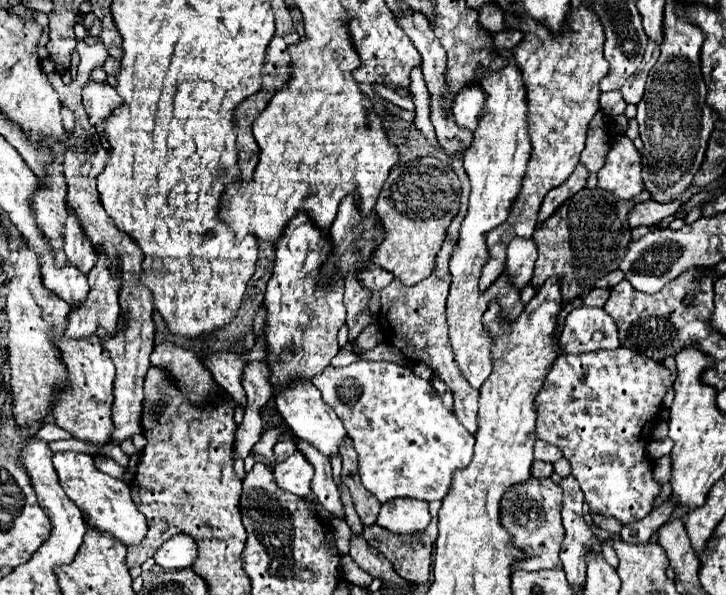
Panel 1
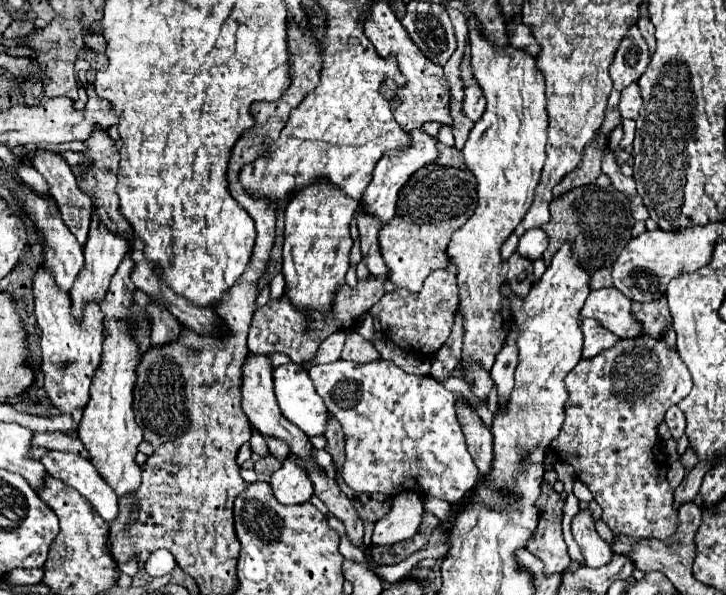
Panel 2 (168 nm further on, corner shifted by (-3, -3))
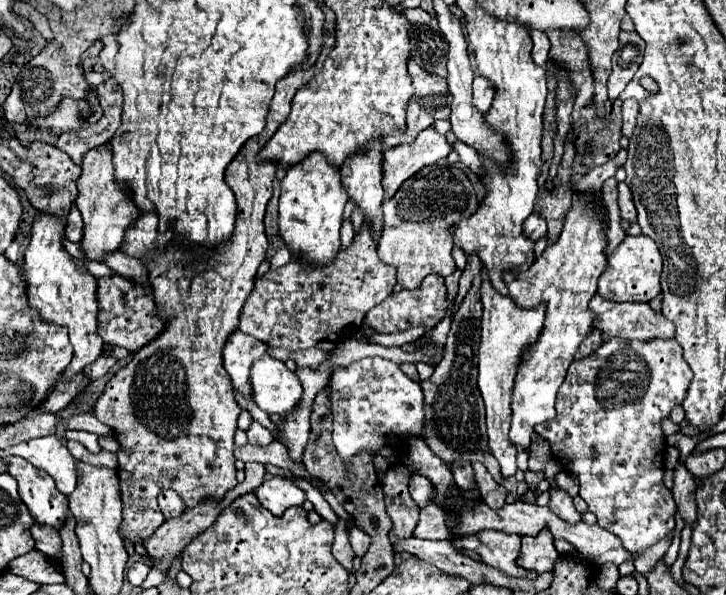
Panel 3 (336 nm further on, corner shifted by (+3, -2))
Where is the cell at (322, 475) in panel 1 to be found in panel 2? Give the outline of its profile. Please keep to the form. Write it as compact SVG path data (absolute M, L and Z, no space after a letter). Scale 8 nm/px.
M250 353L246 357L246 363L242 365L242 385L240 385L240 391L242 391L242 409L246 413L246 417L250 419L250 423L266 437L276 437L276 439L282 439L288 443L290 451L294 455L298 455L298 459L310 459L310 441L308 441L308 435L302 433L298 427L294 427L294 423L288 423L284 419L284 415L278 411L278 403L274 399L274 385L272 385L272 361L268 355L256 355L256 353Z

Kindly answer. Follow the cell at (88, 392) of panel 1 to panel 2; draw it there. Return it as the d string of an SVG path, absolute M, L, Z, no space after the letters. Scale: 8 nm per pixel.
M38 265L38 271L32 279L34 293L34 317L38 327L42 329L40 345L42 345L42 373L44 373L44 391L52 399L52 403L62 413L72 413L74 409L82 409L86 399L90 399L90 383L98 363L102 359L104 345L104 313L100 311L100 303L86 303L82 309L82 319L76 319L70 313L72 299L68 291L62 291L48 269Z

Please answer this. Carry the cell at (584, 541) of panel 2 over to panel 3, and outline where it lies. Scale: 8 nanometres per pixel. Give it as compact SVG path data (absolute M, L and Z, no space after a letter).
M550 488L550 494L552 494L552 498L550 498L550 506L548 506L548 508L550 508L556 516L560 516L562 520L566 520L566 522L570 522L570 524L576 524L576 522L582 520L582 514L576 510L572 498L570 498L564 490Z

